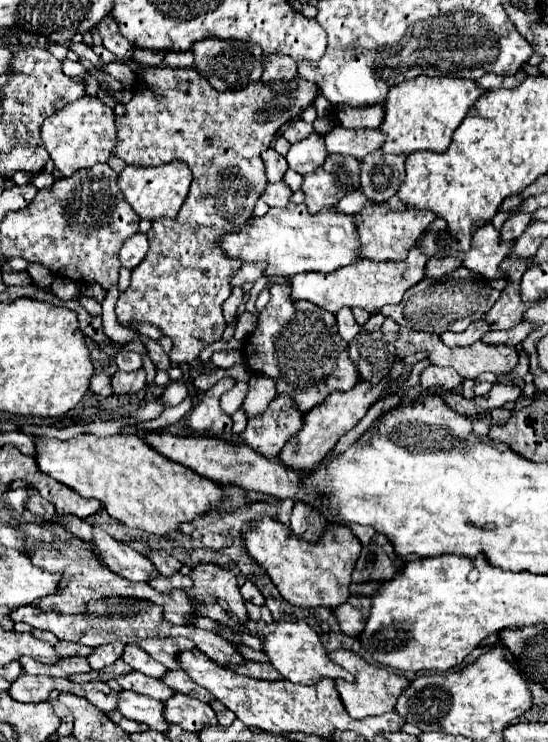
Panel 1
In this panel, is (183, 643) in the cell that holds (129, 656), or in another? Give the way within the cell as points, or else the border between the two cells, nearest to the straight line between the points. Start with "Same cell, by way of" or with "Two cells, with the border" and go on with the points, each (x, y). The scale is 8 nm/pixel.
Two cells, with the border (137, 643), (146, 653), (149, 653), (156, 661), (165, 665), (169, 670)

